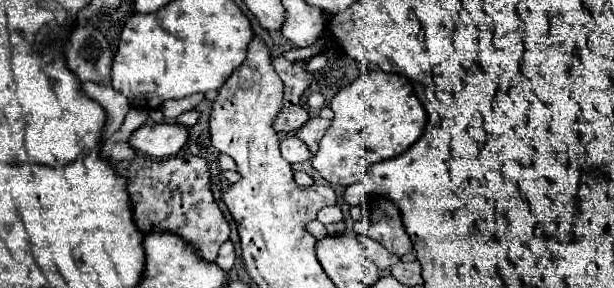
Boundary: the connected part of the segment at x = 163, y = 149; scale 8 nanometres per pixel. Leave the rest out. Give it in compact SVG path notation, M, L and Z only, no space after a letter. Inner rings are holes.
M145 124L131 136L131 146L151 158L175 156L187 142L187 128L181 124Z

